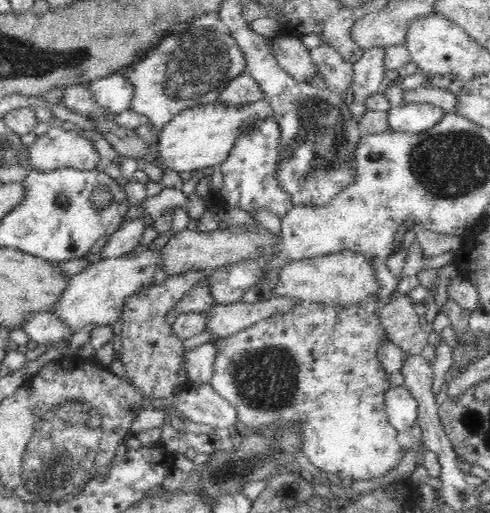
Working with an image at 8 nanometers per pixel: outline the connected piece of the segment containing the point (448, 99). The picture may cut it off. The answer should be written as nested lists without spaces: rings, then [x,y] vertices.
[[[420,85],[412,90],[403,91],[404,100],[402,105],[424,105],[432,104],[442,108],[447,113],[458,113],[460,100],[449,89],[441,87],[431,87],[428,85]]]

